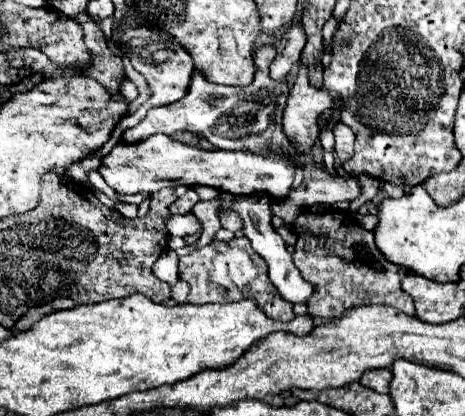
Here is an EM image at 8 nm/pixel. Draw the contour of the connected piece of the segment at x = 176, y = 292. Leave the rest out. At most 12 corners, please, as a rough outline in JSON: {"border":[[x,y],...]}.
{"border":[[183,280],[173,284],[173,300],[187,302],[189,284]]}

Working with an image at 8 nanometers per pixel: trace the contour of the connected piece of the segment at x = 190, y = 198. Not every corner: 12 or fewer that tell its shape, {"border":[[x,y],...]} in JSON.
{"border":[[195,190],[177,198],[169,206],[171,214],[189,214],[199,196]]}

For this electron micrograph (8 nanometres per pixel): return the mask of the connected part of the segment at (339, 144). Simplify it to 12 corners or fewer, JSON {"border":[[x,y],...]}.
{"border":[[339,122],[335,128],[335,154],[341,162],[353,156],[355,134]]}

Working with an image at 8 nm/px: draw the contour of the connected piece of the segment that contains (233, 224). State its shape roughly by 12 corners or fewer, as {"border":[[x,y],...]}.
{"border":[[219,208],[217,216],[221,226],[237,232],[241,228],[241,218],[237,212]]}

